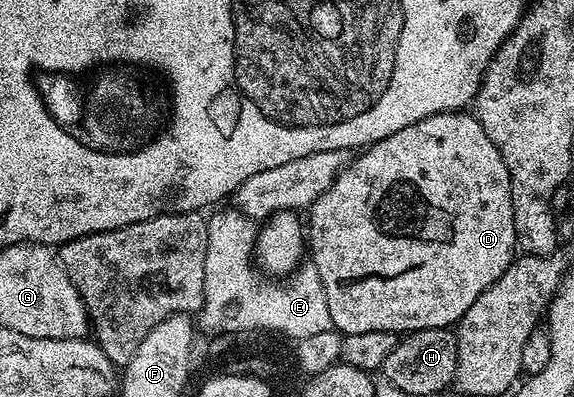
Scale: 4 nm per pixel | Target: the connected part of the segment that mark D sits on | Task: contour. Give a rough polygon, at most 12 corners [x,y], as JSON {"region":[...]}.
{"region":[[470,111],[365,146],[312,202],[343,335],[450,329],[519,244]]}

